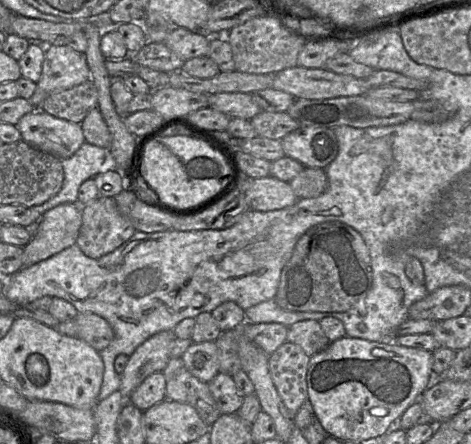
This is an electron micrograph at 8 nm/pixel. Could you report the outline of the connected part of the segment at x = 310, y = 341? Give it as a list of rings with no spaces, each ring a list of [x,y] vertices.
[[[304,320],[291,325],[287,341],[301,347],[309,357],[322,351],[330,343],[317,320]]]

